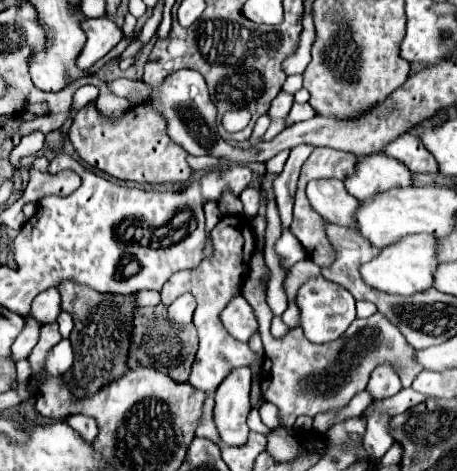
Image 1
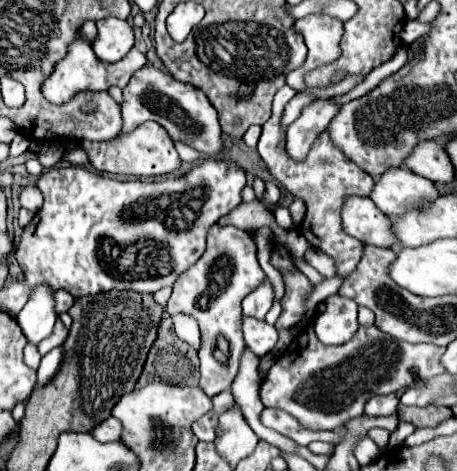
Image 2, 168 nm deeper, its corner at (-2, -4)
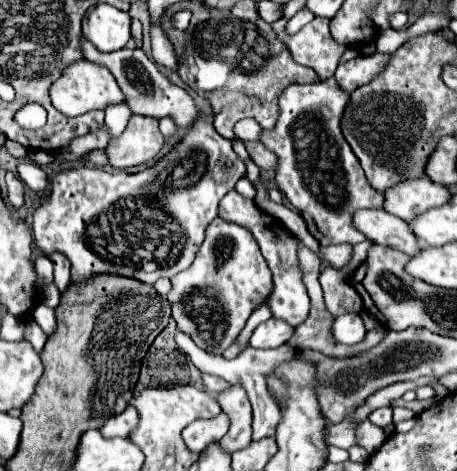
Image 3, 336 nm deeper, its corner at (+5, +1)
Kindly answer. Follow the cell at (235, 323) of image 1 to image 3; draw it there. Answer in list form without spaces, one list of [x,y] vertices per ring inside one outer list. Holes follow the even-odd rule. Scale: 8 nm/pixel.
[[[272,317],[254,329],[248,345],[258,347],[258,349],[274,349],[274,347],[280,347],[282,343],[286,343],[292,337],[292,331],[294,329],[288,323]]]

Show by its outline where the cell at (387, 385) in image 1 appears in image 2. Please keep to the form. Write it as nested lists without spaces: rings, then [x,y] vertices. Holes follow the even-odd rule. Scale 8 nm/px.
[[[395,394],[373,396],[367,402],[365,414],[367,416],[391,416],[391,414],[397,414],[397,404],[399,404],[399,398]]]

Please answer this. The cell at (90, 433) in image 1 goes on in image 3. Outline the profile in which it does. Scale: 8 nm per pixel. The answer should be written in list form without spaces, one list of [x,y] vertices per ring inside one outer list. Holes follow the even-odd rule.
[[[126,407],[124,413],[114,415],[112,419],[106,421],[106,425],[102,425],[100,433],[104,437],[128,437],[128,433],[138,425],[138,413],[134,407]]]

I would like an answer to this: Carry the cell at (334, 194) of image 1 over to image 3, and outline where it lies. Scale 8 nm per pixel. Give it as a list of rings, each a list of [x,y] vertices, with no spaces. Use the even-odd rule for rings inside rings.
[[[360,209],[352,217],[352,223],[372,243],[398,249],[406,255],[416,255],[420,251],[420,245],[408,223],[384,209]]]

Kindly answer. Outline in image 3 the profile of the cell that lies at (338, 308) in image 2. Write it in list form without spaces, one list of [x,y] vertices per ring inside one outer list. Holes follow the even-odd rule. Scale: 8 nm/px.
[[[342,313],[342,315],[334,317],[334,321],[332,321],[332,337],[338,343],[354,345],[354,343],[362,341],[364,335],[366,335],[366,329],[364,329],[364,323],[362,323],[358,313]]]

